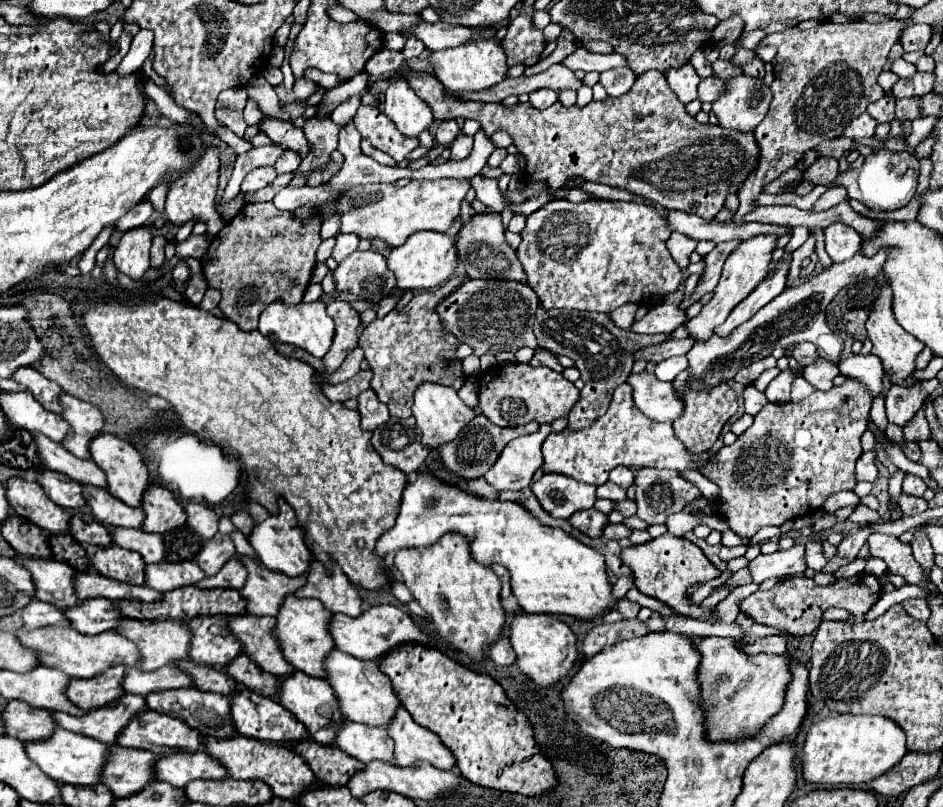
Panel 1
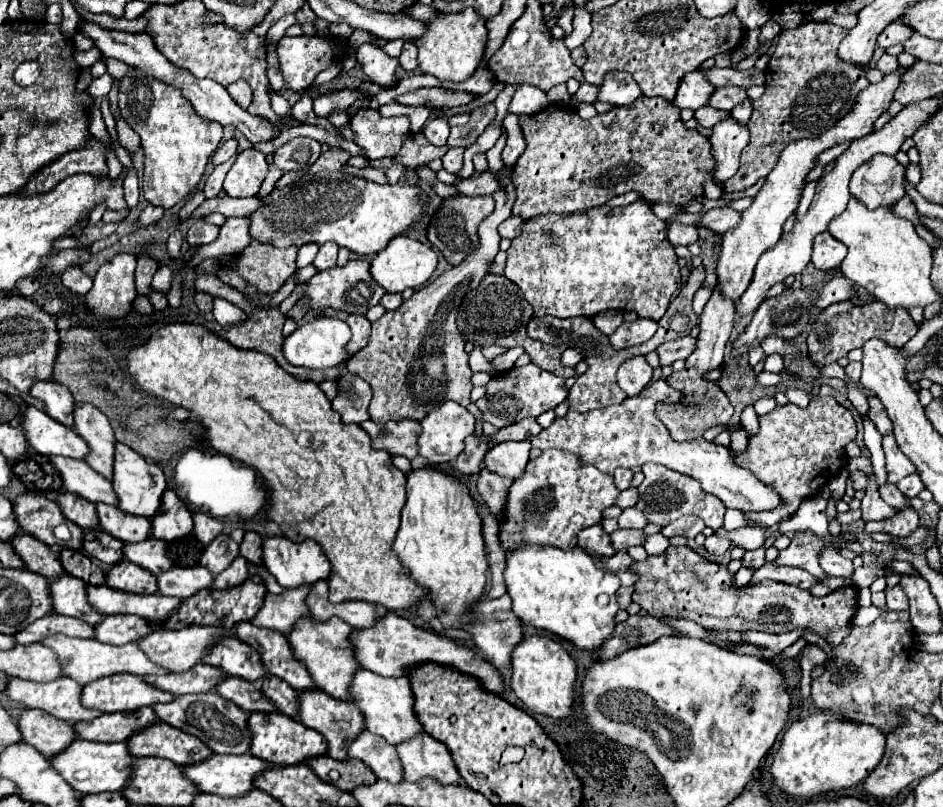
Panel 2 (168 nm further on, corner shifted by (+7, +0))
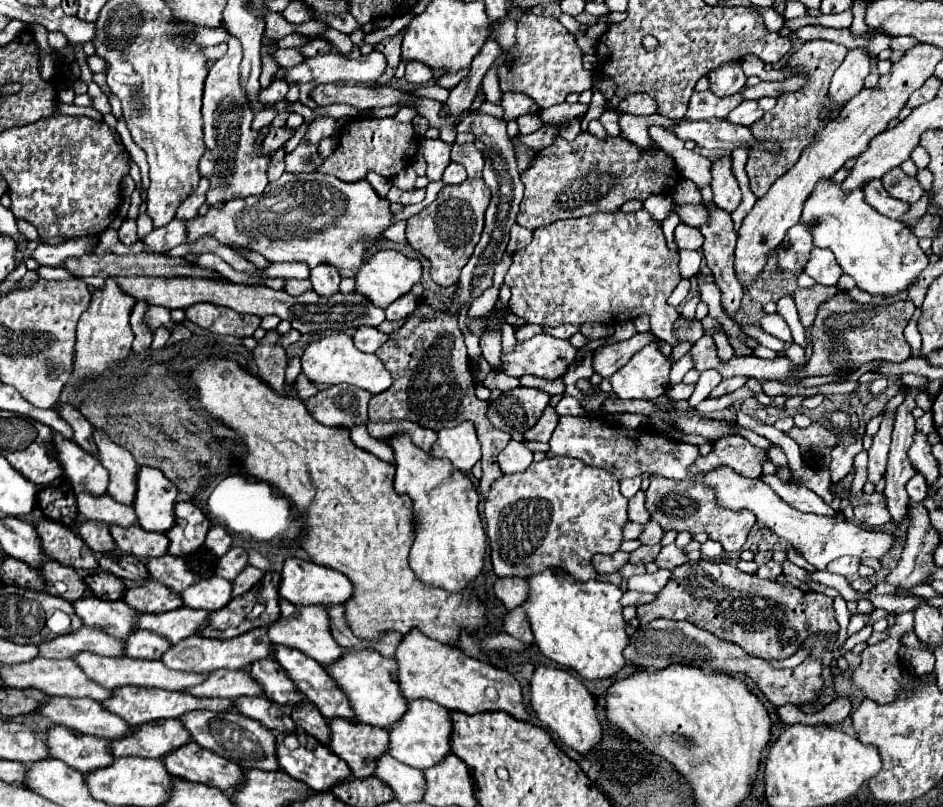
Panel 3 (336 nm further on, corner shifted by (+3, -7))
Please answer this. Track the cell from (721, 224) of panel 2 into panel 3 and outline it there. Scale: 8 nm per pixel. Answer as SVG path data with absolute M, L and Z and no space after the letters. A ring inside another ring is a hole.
M676 205L676 215L680 217L682 223L686 225L692 225L692 227L700 227L702 223L706 223L708 219L708 211L700 205Z

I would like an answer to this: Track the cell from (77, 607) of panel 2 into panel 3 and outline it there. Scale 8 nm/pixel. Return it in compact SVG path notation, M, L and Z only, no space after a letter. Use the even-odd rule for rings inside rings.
M86 595L74 603L74 609L86 627L102 629L116 639L126 639L132 631L136 631L138 613L124 601L102 601Z

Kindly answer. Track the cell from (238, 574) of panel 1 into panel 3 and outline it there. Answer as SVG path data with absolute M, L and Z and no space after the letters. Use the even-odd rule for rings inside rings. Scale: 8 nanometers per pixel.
M246 567L246 569L236 577L236 581L232 583L232 585L234 585L232 595L234 595L234 597L240 597L242 593L250 591L252 587L256 587L256 583L260 583L260 577L264 577L264 571L256 569L256 567Z

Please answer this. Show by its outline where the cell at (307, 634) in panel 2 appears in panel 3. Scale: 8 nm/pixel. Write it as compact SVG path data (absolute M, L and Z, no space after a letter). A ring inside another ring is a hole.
M346 651L344 659L332 663L330 667L326 667L326 671L348 695L360 723L388 729L392 727L392 723L396 723L396 719L400 719L400 715L404 715L404 711L408 711L408 701L396 683L398 663L394 659L386 659L376 651L360 651L360 653Z

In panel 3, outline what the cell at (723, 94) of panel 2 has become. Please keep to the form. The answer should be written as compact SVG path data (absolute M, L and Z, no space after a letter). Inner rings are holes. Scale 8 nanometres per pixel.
M742 101L734 111L730 111L728 121L730 121L730 123L736 123L736 125L750 127L750 125L756 123L762 115L764 115L764 111L758 107L758 101Z

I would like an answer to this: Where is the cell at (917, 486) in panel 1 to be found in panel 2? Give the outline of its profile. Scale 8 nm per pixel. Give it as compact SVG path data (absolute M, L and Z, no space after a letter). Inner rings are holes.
M916 474L902 478L896 486L898 486L898 490L900 490L904 496L908 496L908 498L914 498L914 496L918 496L918 492L924 490L924 482L922 482L920 476L916 476Z

